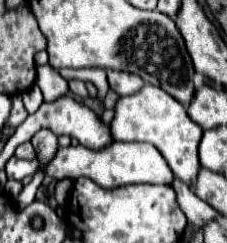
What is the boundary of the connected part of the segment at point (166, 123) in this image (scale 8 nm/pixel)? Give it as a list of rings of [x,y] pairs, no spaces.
[[[145,83],[137,93],[119,97],[115,103],[115,117],[109,129],[115,141],[147,141],[155,145],[165,157],[173,175],[189,185],[191,177],[195,177],[195,173],[199,171],[197,145],[201,141],[203,131],[189,119],[187,109],[179,105],[179,101],[175,101],[169,93],[163,93],[163,89],[159,87]]]

